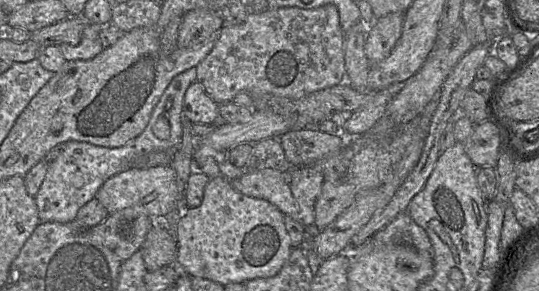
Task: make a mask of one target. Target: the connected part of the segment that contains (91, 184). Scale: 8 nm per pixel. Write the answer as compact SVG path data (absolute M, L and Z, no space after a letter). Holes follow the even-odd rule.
M192 67L176 75L167 86L144 131L127 144L108 148L87 142L68 141L61 147L59 154L48 162L47 173L36 194L40 223L70 223L81 207L95 198L97 191L110 177L133 168L133 162L139 157L155 151L173 151L178 147L182 137L183 100L187 88L196 81L197 69ZM160 117L165 117L170 126L170 136L166 140L158 139L153 127Z

